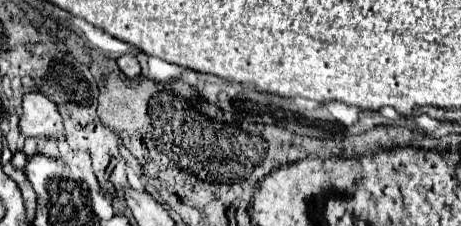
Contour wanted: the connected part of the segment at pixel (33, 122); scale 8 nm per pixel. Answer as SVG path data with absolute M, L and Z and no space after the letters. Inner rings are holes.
M26 93L20 115L20 133L24 137L66 139L62 117L56 105L42 93Z

